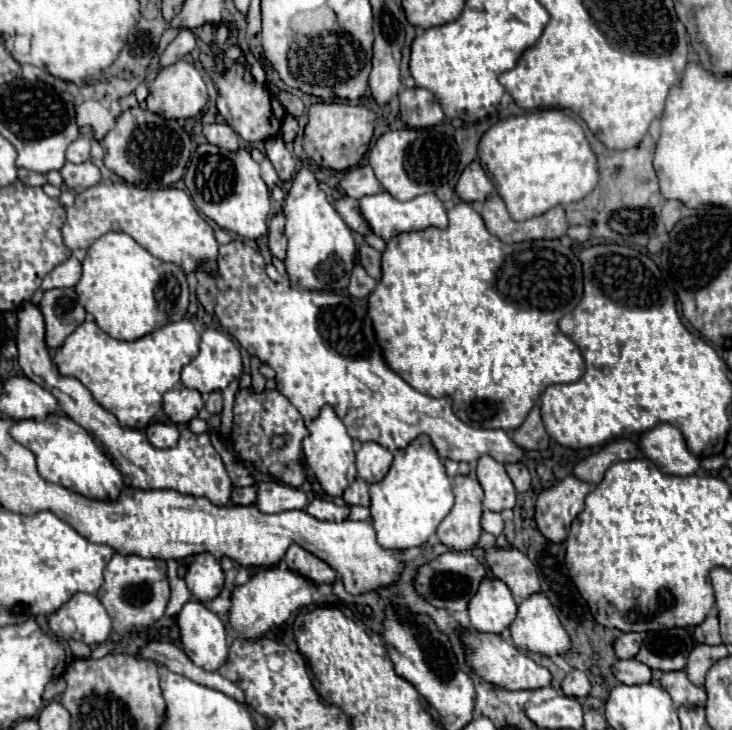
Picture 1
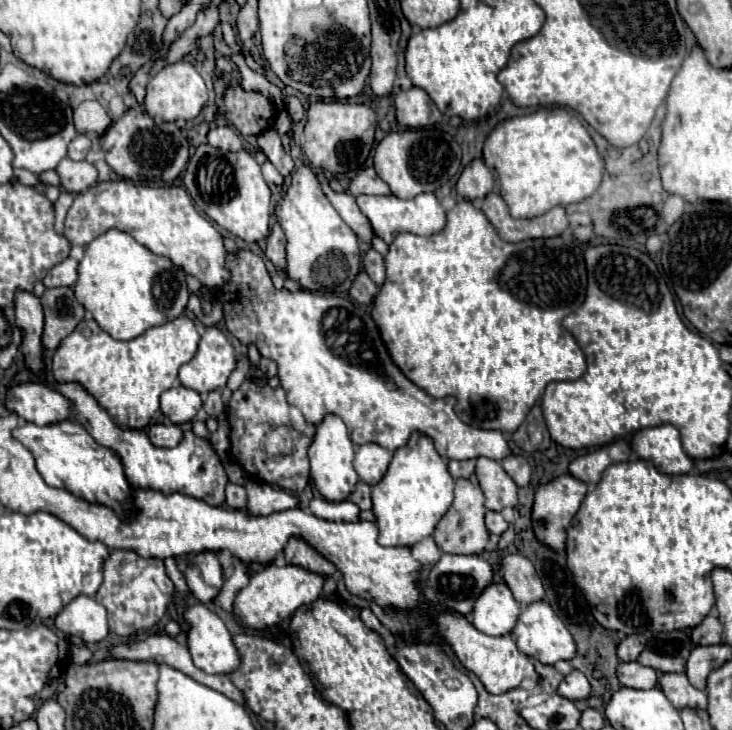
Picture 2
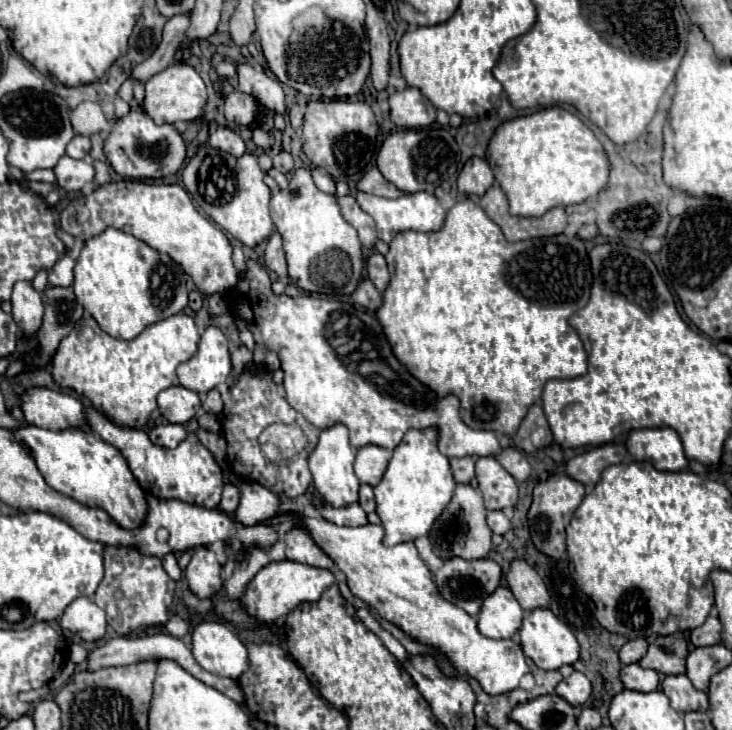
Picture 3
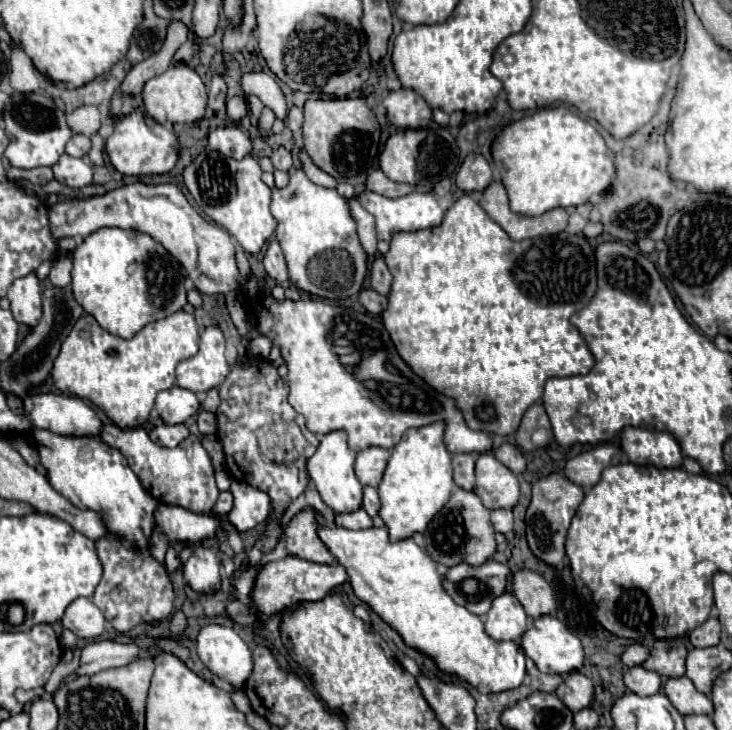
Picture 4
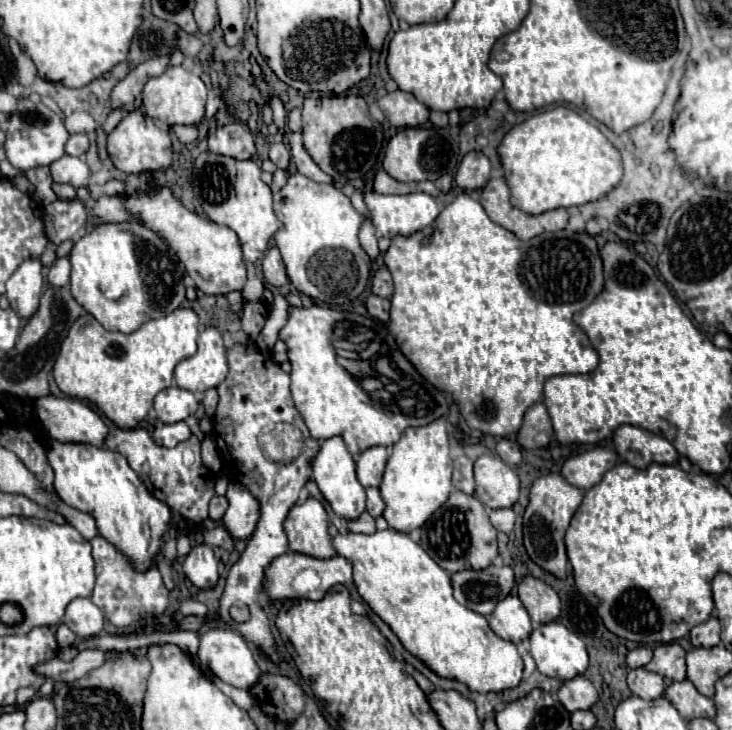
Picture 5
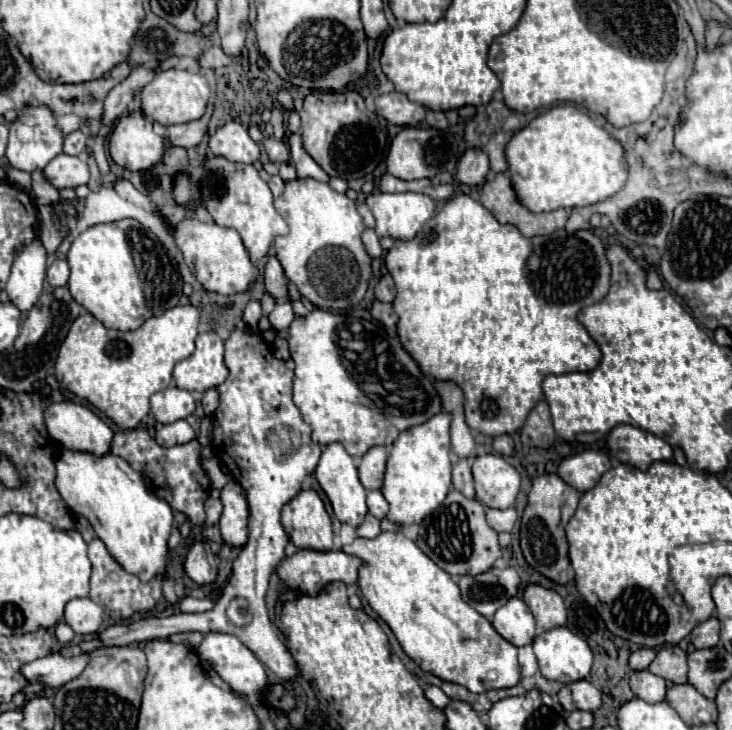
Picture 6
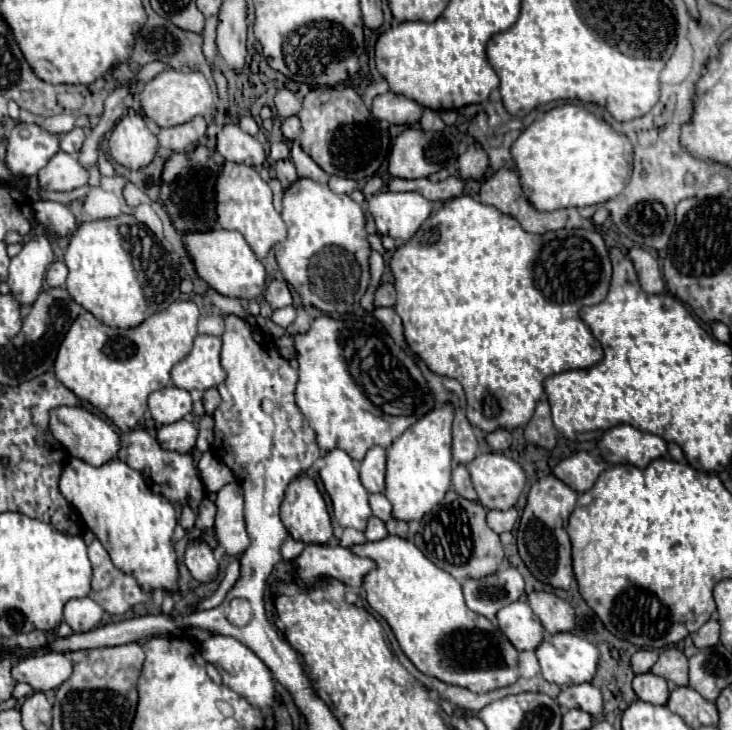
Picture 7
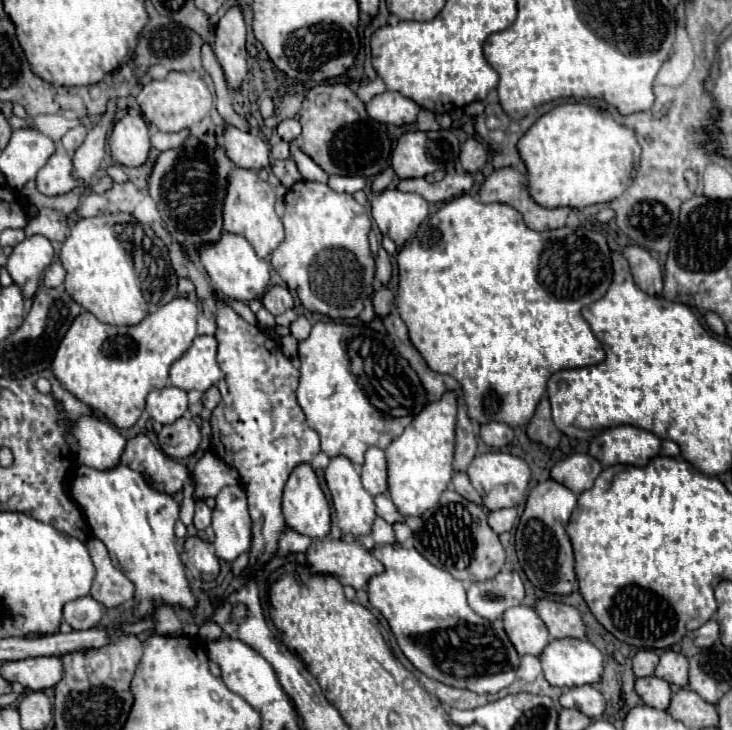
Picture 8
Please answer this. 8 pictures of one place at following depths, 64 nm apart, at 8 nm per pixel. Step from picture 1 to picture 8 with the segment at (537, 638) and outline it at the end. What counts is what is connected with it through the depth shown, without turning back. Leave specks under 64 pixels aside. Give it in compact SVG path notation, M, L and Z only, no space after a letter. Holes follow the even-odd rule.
M552 640L540 662L546 680L558 688L598 684L604 672L604 656L588 640Z

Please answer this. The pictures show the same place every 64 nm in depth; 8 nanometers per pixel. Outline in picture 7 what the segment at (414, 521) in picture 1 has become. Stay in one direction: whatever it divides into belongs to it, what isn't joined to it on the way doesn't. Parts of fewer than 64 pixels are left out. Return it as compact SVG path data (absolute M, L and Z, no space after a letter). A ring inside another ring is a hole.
M446 402L440 408L432 408L424 414L412 428L408 428L400 438L396 438L386 450L388 470L386 470L386 498L392 504L392 514L398 520L420 520L430 512L450 490L452 472L452 420L454 406Z

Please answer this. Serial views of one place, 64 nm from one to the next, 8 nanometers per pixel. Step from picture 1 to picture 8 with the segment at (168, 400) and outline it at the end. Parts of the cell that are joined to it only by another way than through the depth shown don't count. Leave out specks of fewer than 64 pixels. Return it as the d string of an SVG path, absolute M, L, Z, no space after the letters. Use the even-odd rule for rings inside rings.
M176 386L154 390L146 396L146 412L160 424L176 422L188 408L188 396Z

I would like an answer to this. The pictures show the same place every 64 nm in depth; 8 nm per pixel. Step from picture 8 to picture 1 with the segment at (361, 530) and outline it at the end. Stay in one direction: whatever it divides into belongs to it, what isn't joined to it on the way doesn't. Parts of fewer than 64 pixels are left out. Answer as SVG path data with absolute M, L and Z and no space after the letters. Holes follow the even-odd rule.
M324 406L320 416L308 424L310 436L304 440L304 456L310 472L316 476L320 488L330 498L342 498L344 490L356 480L356 466L354 466L354 448L352 438L346 432L346 426L336 416L330 406Z

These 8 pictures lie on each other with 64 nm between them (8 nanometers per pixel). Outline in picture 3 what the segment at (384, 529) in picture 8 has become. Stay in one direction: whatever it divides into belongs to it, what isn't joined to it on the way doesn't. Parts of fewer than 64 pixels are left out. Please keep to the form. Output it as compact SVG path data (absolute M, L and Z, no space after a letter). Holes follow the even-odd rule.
M324 504L322 508L318 508L318 512L326 520L330 520L338 526L364 526L364 524L368 524L366 512L358 504L350 504L348 508L332 508L332 506Z

